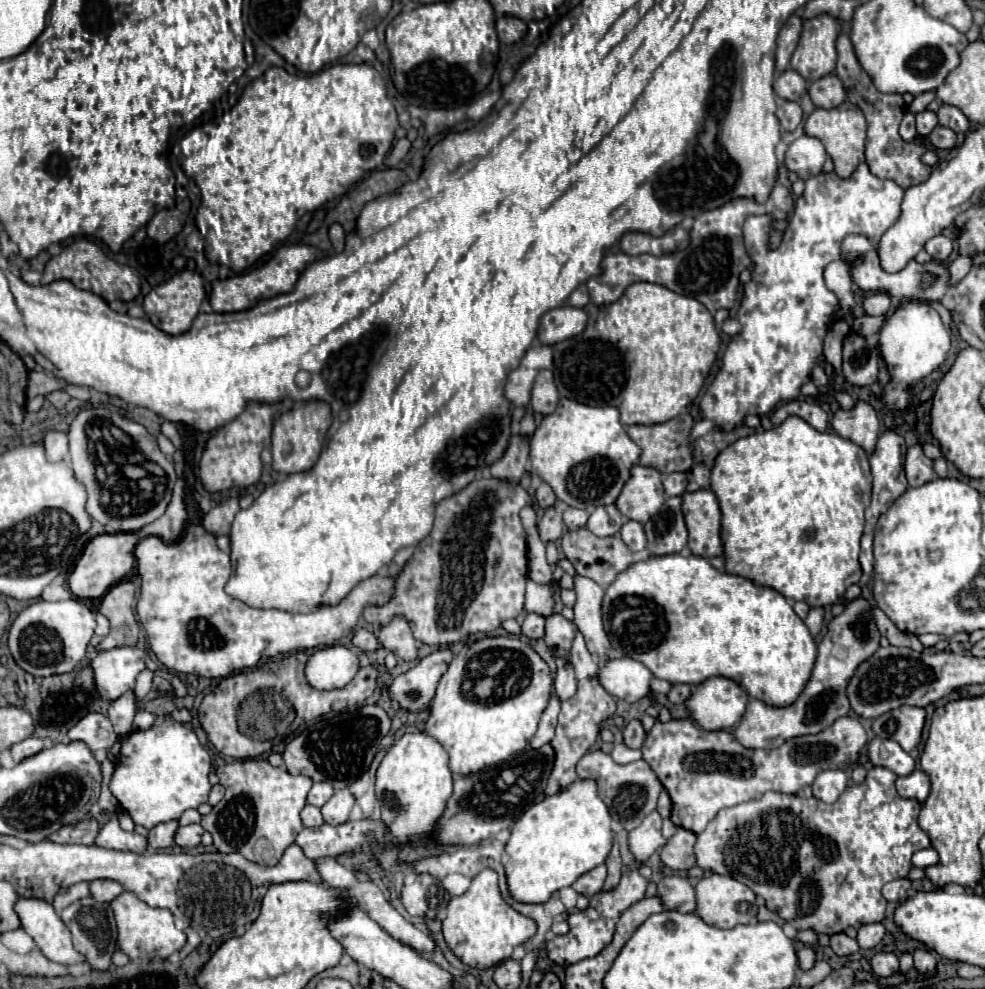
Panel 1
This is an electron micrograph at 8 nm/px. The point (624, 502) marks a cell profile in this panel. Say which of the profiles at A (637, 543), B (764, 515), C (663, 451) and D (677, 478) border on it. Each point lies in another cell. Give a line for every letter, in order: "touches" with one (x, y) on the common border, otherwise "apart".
A: touches (635, 520)
B: apart
C: touches (651, 467)
D: touches (663, 486)

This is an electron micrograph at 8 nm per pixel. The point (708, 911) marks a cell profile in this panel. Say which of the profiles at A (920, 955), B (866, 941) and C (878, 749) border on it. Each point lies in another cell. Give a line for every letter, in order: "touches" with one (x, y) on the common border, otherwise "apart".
A: apart
B: apart
C: apart

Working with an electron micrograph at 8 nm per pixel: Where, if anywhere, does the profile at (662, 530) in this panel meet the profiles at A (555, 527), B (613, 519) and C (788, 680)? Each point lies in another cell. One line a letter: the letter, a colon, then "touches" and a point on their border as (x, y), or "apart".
A: apart
B: apart
C: touches (665, 554)

